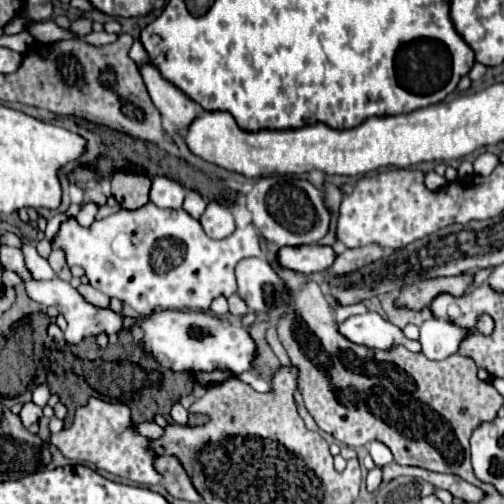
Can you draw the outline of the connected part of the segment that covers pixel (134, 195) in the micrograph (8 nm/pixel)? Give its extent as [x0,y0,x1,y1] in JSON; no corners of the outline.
[111,172,151,210]

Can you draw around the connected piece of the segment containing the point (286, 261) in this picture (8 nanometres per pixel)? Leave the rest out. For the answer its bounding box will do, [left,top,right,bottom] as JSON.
[277,246,337,274]

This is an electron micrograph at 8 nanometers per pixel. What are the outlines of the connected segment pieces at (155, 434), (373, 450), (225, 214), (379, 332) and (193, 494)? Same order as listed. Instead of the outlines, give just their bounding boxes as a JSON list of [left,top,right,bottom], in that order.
[[135,422,163,440],[369,442,393,468],[199,202,235,240],[337,312,407,350],[153,456,201,502]]

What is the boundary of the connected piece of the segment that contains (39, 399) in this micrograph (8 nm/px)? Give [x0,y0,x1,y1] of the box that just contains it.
[33,384,51,408]

